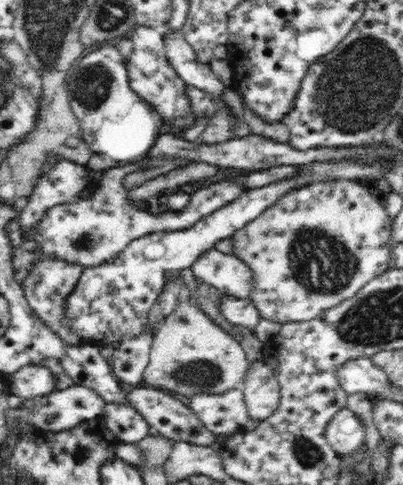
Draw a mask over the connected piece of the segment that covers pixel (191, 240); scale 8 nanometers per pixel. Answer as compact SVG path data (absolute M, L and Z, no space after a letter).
M310 163L306 166L299 167L301 172L297 177L286 179L283 181L273 182L271 185L263 186L257 189L247 189L247 191L237 198L234 202L223 206L202 218L192 228L177 231L162 231L137 238L132 241L120 254L113 259L100 263L98 266L85 267L84 272L80 275L76 287L71 295L65 299L65 318L62 319L73 332L78 333L86 340L94 340L96 344L106 344L106 342L120 342L120 340L130 340L138 336L144 330L144 326L149 324L149 312L156 302L156 298L162 293L164 287L164 274L168 270L177 270L180 272L184 268L188 268L196 262L196 259L211 248L215 248L214 244L231 237L237 230L246 226L248 222L259 217L269 206L272 206L278 198L284 196L288 190L296 187L302 187L309 183L317 183L320 181L332 181L335 179L356 180L356 178L374 178L382 179L380 175L380 167L378 165L360 165L360 163Z

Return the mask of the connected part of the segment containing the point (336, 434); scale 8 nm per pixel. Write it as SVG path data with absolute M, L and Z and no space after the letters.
M346 407L328 422L326 437L337 454L352 454L364 443L364 426L356 414Z

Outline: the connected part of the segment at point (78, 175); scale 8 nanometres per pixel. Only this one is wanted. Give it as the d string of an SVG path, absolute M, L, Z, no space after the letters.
M62 159L60 162L57 162L47 172L45 177L40 177L33 188L33 192L29 195L27 206L23 212L19 214L18 224L22 240L24 240L25 231L28 231L29 227L35 227L49 208L59 205L60 203L72 203L76 200L78 192L86 186L89 180L88 166L76 164L68 159Z

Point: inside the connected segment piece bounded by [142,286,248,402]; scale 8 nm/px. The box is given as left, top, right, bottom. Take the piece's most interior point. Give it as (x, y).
(190, 354)

